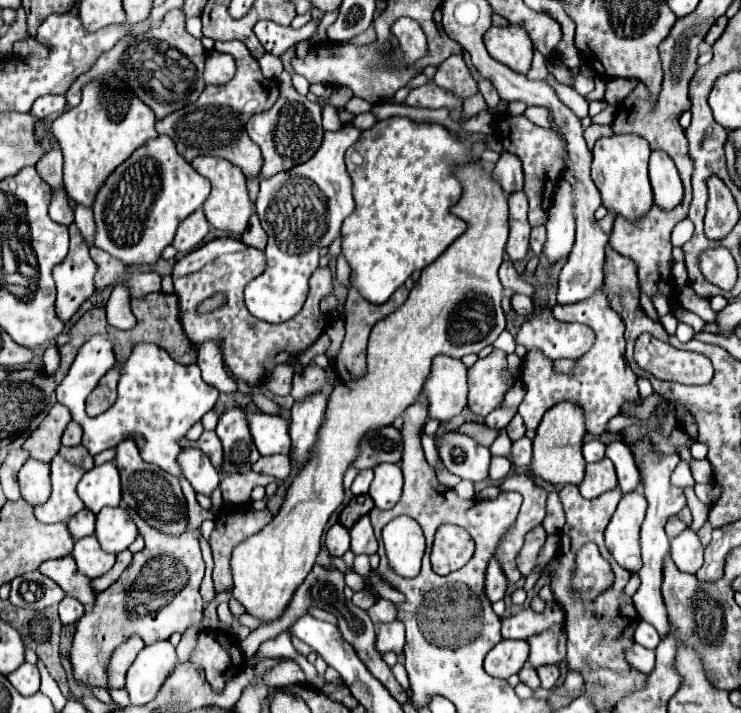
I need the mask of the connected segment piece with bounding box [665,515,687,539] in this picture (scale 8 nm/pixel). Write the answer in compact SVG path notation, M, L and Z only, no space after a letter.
M671 517L669 521L667 521L667 525L665 525L665 531L667 531L667 535L669 535L669 539L673 539L673 537L677 537L681 531L685 531L687 529L687 525L679 519L679 517Z

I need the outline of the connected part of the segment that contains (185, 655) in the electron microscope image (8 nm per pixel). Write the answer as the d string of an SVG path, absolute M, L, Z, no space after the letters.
M190 627L183 634L181 641L176 647L176 653L181 663L186 663L189 661L191 652L196 646L200 631L201 630L196 627Z

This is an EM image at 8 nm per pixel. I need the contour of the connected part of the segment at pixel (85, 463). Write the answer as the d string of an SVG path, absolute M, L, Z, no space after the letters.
M77 445L77 447L61 447L59 455L65 457L65 461L69 461L73 465L79 465L85 471L93 469L93 457L89 455L89 451L83 445Z

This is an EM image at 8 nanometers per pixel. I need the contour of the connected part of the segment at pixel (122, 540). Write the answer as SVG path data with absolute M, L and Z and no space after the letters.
M123 505L105 507L97 513L95 537L103 551L121 553L137 539L137 527Z

